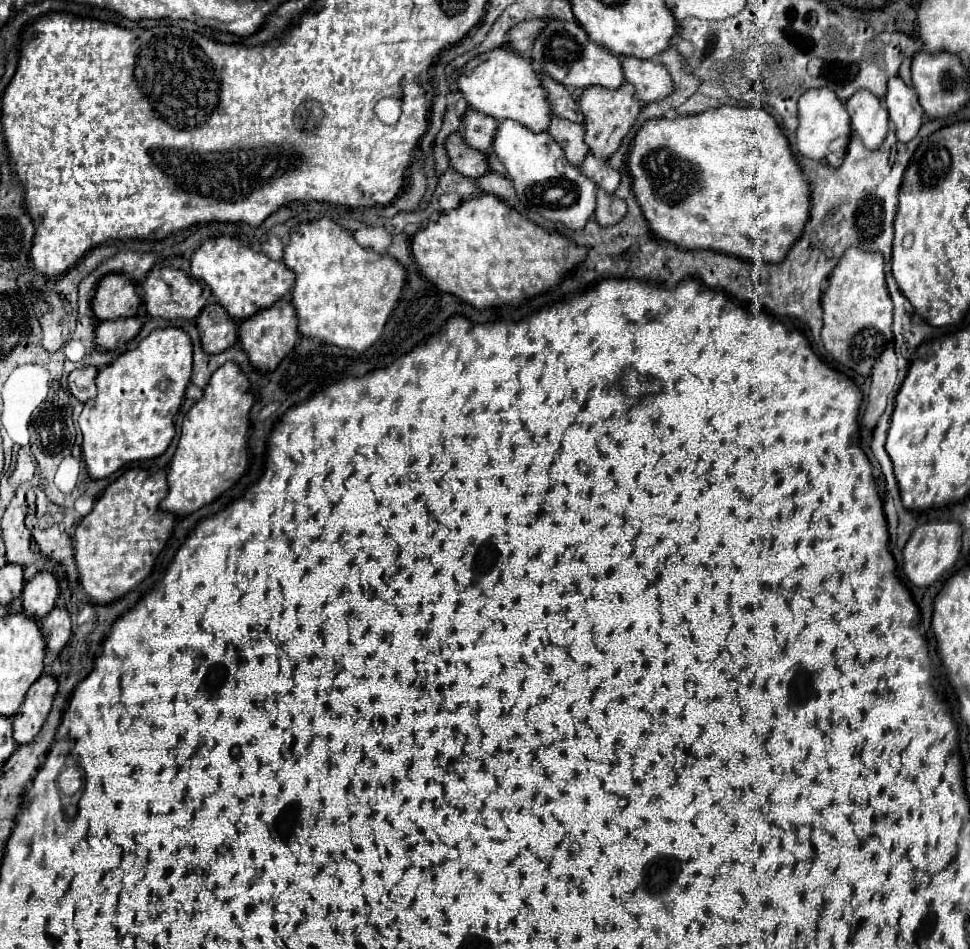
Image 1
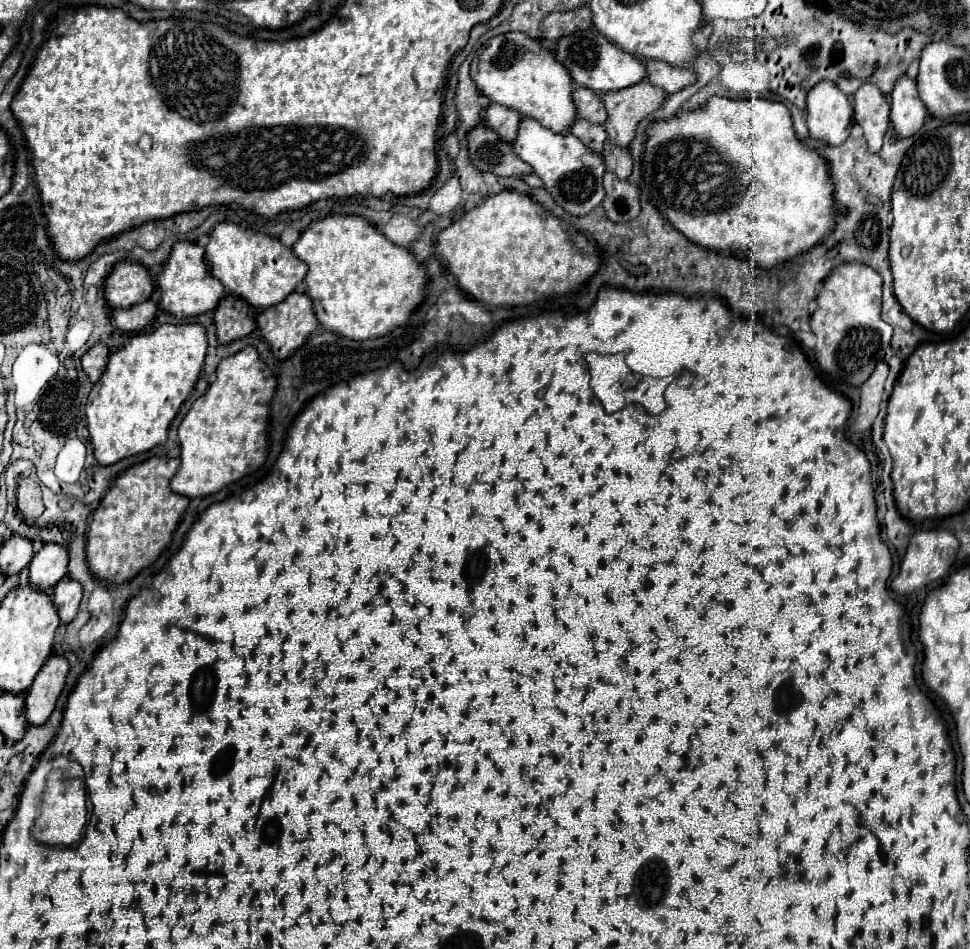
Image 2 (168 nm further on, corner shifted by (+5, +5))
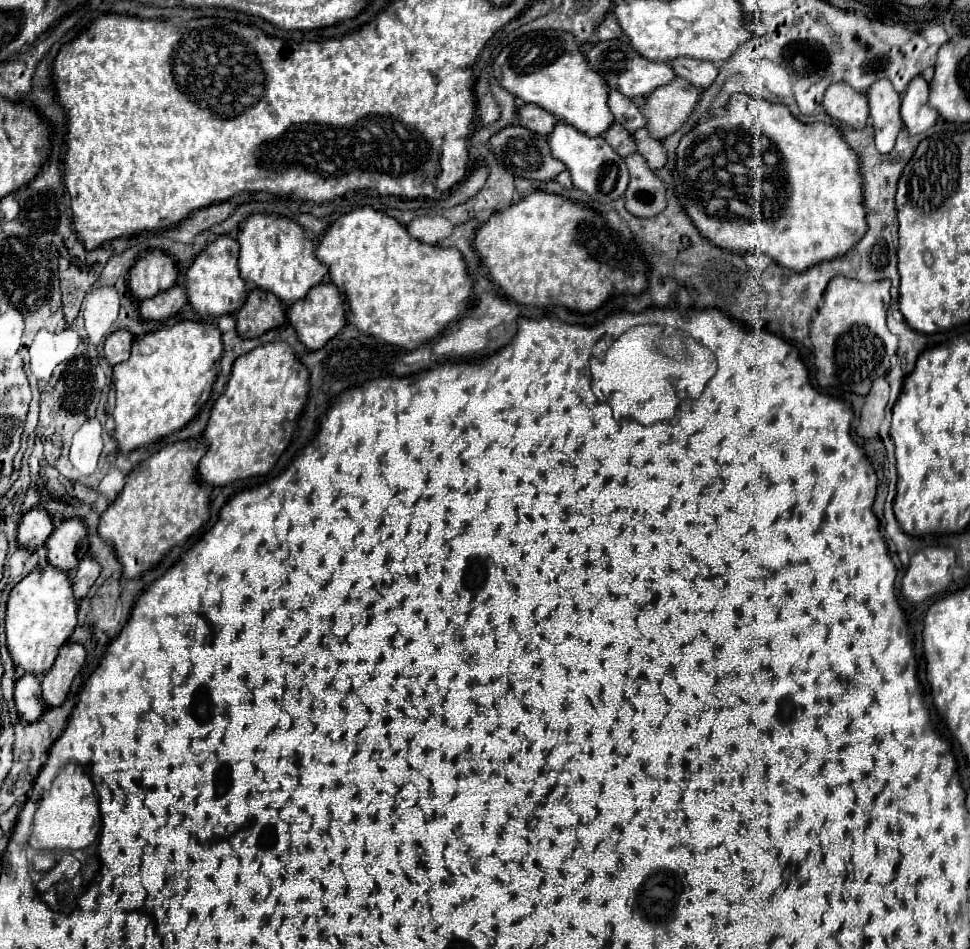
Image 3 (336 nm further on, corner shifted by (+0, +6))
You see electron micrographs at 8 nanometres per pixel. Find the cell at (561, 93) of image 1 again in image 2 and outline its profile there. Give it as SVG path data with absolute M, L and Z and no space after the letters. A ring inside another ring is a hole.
M577 87L573 91L573 103L575 103L579 119L587 119L597 125L601 125L605 121L605 107L601 107L599 95L593 93L591 89Z

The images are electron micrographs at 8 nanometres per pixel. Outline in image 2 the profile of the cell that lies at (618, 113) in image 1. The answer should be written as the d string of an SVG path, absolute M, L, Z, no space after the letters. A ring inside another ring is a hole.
M641 81L639 85L625 87L621 91L611 91L601 95L601 103L607 109L607 121L605 131L607 137L619 145L627 147L635 137L637 123L661 107L661 101L665 101L665 93L651 83Z

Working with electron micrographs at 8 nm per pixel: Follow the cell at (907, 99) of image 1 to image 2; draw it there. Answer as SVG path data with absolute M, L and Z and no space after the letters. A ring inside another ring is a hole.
M903 75L897 79L895 89L891 91L891 121L895 127L895 133L899 137L911 137L917 133L925 121L927 109L921 105L921 99L917 97L915 81Z

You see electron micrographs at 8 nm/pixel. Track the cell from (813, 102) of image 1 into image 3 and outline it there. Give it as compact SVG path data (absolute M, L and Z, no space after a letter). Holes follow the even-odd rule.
M838 82L832 84L822 102L824 110L828 112L830 118L840 120L856 130L862 130L868 120L868 98L866 94L856 92L852 86Z

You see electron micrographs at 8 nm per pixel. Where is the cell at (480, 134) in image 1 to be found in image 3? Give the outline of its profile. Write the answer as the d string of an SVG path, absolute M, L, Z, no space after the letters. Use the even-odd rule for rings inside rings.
M524 104L518 110L518 124L524 126L524 128L530 128L536 134L548 136L548 134L552 134L552 130L558 124L558 120L556 120L556 116L552 116L550 112L546 112L540 106Z

